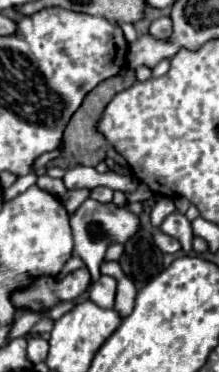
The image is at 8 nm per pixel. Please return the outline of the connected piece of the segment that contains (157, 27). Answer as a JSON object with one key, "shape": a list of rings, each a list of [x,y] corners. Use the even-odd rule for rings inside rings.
{"shape":[[[161,16],[157,20],[151,22],[149,34],[153,34],[155,38],[167,38],[171,34],[171,18],[169,16]]]}

